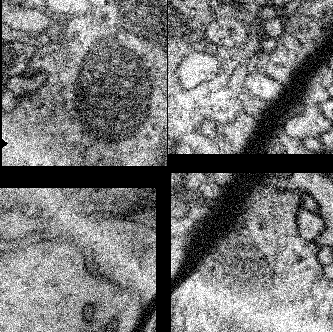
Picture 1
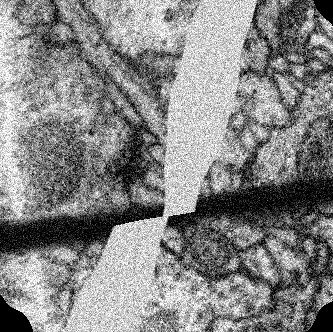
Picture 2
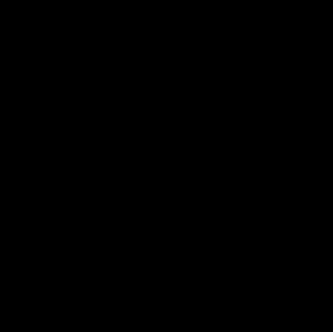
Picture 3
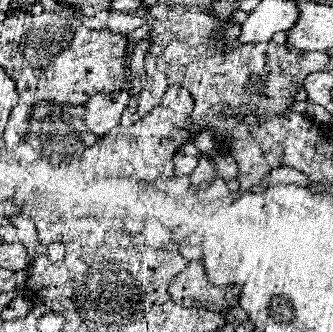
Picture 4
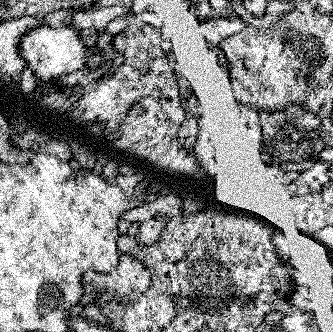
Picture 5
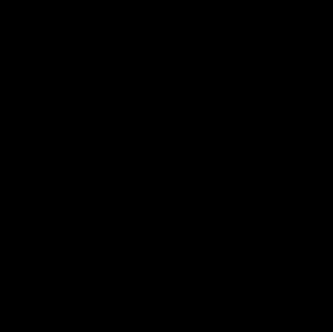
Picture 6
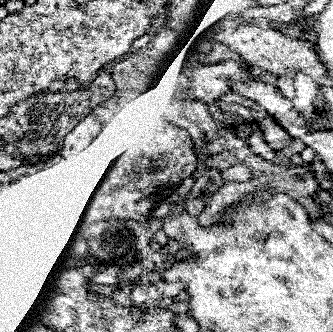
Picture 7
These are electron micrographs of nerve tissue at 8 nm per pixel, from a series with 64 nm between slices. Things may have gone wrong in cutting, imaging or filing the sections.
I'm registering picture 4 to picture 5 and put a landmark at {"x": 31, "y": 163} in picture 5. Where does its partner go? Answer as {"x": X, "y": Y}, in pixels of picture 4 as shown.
{"x": 313, "y": 190}

